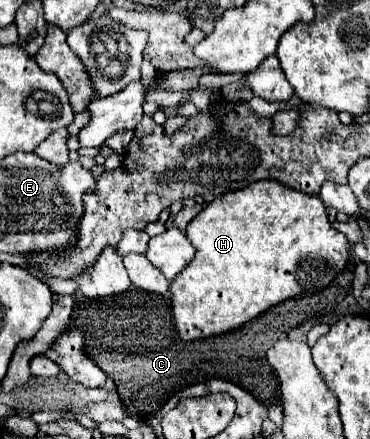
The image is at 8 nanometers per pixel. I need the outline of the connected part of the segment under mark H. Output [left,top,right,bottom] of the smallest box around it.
[170,181,350,341]

